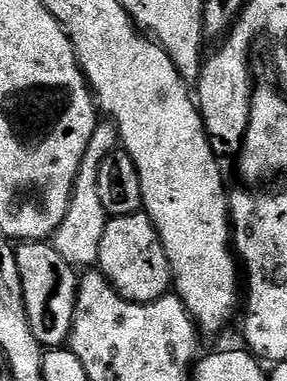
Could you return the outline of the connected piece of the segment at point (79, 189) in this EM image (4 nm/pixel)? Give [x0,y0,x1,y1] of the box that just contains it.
[53,123,119,271]

